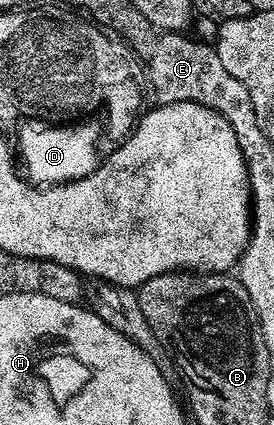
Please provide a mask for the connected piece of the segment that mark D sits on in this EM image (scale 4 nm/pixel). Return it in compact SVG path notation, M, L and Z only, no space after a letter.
M44 119L24 120L21 132L17 135L17 143L21 146L19 159L25 162L24 174L28 176L34 184L53 185L58 183L64 185L73 183L77 179L87 177L96 169L99 162L97 155L97 127L93 121L77 121L74 127L69 125L58 125L53 121Z

